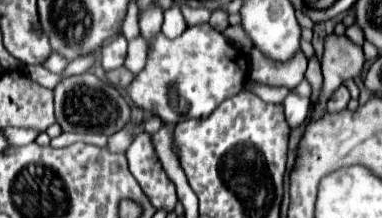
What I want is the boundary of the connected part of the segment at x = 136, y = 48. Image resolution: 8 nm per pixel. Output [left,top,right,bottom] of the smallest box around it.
[125,35,147,73]

